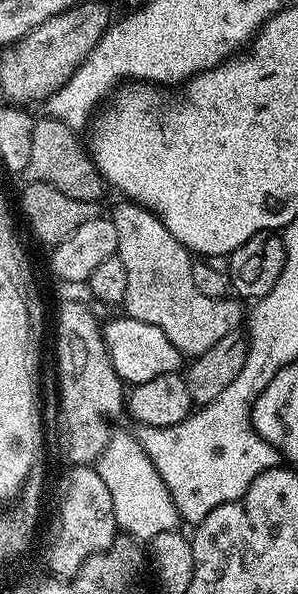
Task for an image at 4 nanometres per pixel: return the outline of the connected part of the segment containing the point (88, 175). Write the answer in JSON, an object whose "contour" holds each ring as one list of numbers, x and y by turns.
{"contour":[[50,116,36,117,33,128,33,144,29,155,29,164,25,171,27,182,44,182,57,192,65,192,65,196,73,196,73,200,99,202,102,199,105,183,103,173,95,166,90,153,79,143,80,135,70,130,61,120]]}

